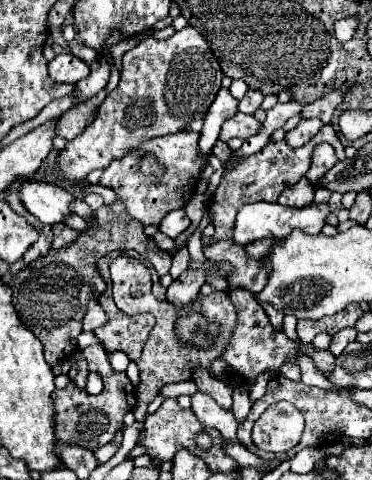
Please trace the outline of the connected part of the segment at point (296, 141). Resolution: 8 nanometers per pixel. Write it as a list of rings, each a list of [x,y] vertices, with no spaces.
[[[300,120],[300,124],[298,124],[294,130],[286,132],[284,142],[286,142],[288,146],[292,146],[292,148],[300,148],[300,146],[304,146],[308,140],[312,140],[312,136],[314,136],[322,126],[324,126],[324,124],[318,122],[318,120]]]

